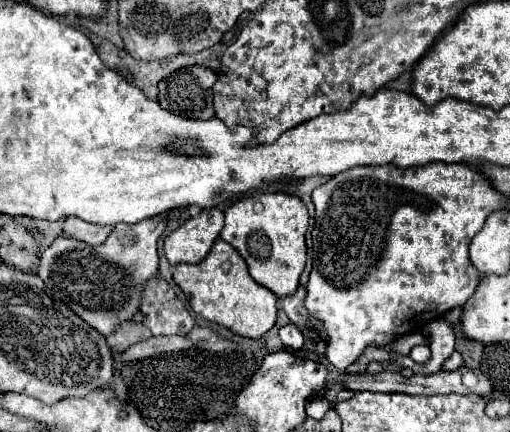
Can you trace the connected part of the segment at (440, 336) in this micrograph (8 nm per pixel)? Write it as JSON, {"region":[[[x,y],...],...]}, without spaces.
{"region":[[[435,320],[431,322],[425,334],[431,334],[431,358],[425,364],[413,362],[410,356],[395,355],[391,364],[402,368],[411,368],[415,374],[433,374],[443,368],[443,362],[453,354],[453,344],[455,344],[455,334],[451,330],[451,324],[445,320]]]}

